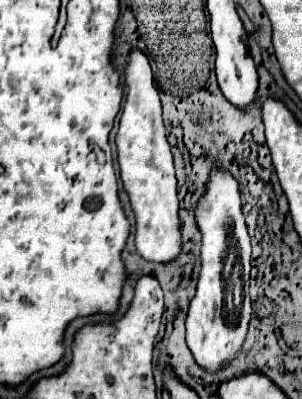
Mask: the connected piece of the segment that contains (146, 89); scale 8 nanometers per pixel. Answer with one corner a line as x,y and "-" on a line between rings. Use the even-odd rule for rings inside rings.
132,48
124,66
126,104
116,134
118,166
124,190
136,216
136,250
150,262
170,262
180,254
180,220
176,176
172,164
172,150
162,124
162,104
158,86
152,76
150,60
140,48

